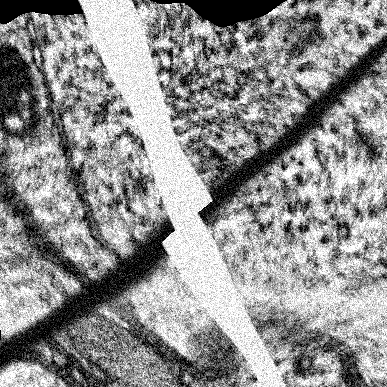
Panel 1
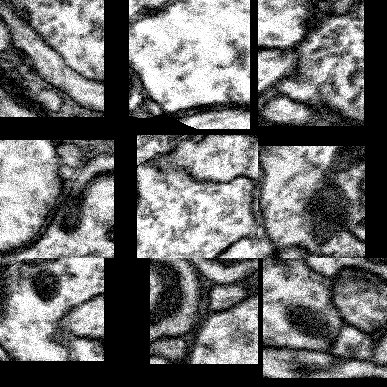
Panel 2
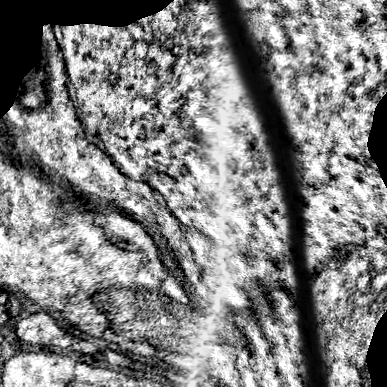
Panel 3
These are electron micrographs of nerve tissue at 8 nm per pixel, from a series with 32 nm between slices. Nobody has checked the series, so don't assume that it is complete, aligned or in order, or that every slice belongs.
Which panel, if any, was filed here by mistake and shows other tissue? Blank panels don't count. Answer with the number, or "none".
2

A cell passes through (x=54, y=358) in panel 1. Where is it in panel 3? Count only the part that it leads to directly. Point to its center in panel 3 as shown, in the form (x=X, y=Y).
(x=36, y=330)

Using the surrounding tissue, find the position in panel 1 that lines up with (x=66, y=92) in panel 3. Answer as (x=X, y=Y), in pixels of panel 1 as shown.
(x=50, y=117)

